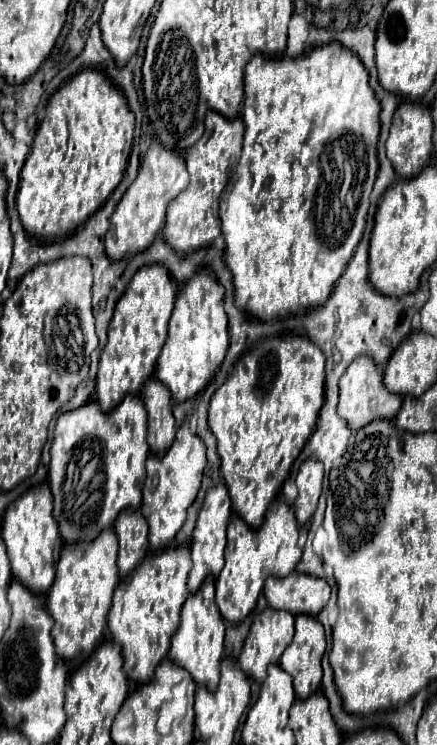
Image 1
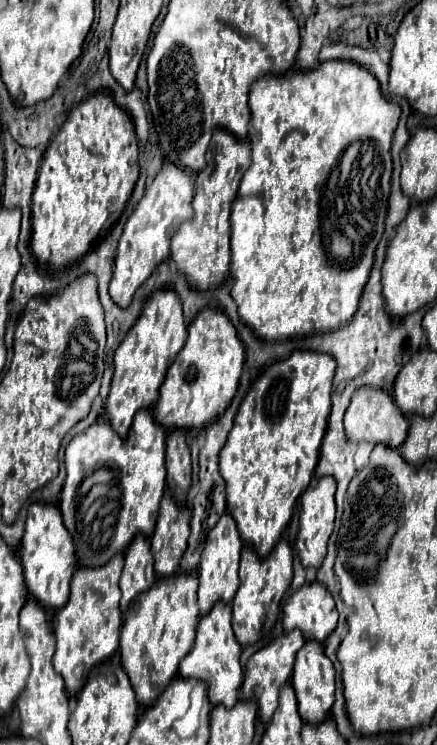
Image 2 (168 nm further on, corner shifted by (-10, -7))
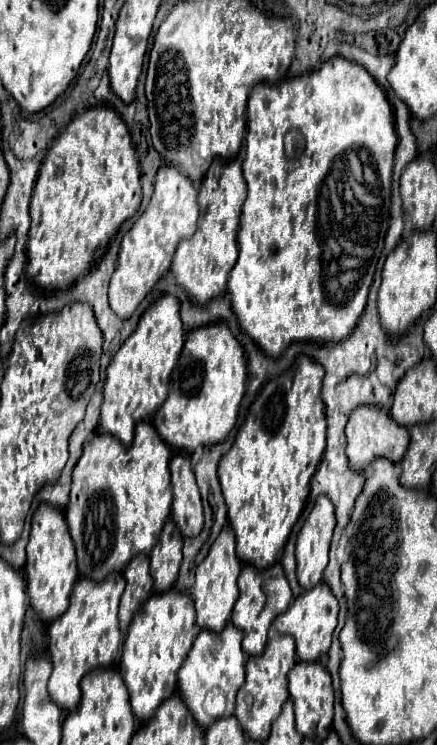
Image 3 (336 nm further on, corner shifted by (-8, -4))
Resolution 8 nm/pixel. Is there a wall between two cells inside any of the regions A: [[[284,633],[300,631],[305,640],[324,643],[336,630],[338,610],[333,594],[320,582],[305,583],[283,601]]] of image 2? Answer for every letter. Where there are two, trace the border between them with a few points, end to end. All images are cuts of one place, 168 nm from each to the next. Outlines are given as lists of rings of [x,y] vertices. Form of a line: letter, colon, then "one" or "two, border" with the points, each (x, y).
A: one

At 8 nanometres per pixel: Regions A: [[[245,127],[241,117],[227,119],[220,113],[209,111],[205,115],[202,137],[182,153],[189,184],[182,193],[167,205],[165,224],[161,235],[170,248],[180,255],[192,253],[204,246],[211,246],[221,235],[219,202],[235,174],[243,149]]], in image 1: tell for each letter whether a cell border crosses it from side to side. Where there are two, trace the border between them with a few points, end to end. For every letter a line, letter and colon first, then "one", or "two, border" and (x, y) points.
A: one

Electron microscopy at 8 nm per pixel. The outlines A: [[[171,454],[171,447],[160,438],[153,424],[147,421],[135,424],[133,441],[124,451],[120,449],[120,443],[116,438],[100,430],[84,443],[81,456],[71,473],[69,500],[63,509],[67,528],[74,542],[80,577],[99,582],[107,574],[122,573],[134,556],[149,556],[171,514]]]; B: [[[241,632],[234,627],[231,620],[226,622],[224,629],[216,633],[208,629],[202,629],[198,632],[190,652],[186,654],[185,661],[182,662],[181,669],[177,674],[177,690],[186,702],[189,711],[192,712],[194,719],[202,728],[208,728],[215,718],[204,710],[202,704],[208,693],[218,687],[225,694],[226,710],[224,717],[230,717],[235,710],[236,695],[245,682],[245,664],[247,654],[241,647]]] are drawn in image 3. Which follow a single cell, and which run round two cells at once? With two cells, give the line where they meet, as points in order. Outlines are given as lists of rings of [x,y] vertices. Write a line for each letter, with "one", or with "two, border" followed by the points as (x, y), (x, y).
A: one
B: one

